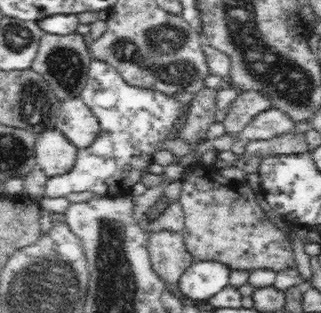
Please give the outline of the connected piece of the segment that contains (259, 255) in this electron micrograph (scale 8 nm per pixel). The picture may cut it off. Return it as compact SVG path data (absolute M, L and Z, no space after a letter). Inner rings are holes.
M202 168L190 175L186 174L181 183L179 202L185 217L184 229L181 233L188 252L192 253L195 259L216 261L230 267L231 270L248 270L250 272L258 269L278 272L297 267L290 240L276 226L274 219L270 220L264 215L257 197L258 193L246 183L232 181L218 172L214 172L212 177L208 177L208 171L205 169L202 171Z

